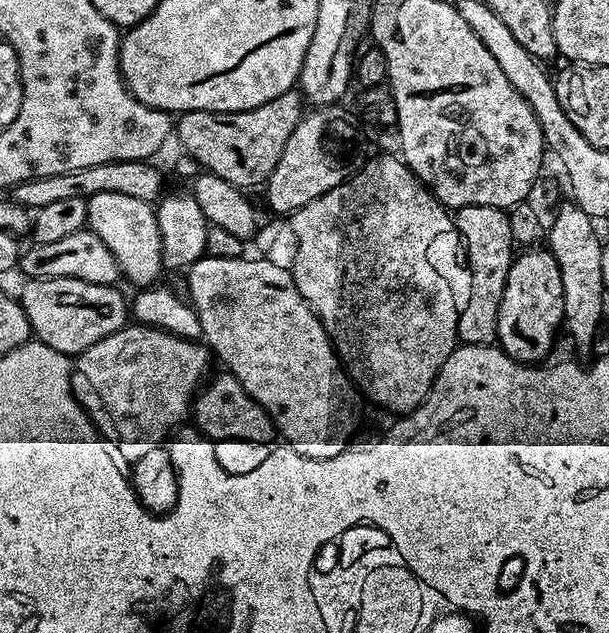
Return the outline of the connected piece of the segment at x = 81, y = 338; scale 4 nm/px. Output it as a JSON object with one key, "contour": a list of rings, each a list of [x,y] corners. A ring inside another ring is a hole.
{"contour":[[[33,280],[26,281],[27,288],[17,292],[20,306],[25,310],[33,329],[33,336],[38,343],[48,344],[53,350],[64,354],[78,354],[89,350],[91,344],[101,342],[109,334],[113,334],[116,328],[122,328],[125,324],[125,300],[115,286],[100,286],[84,280]]]}

